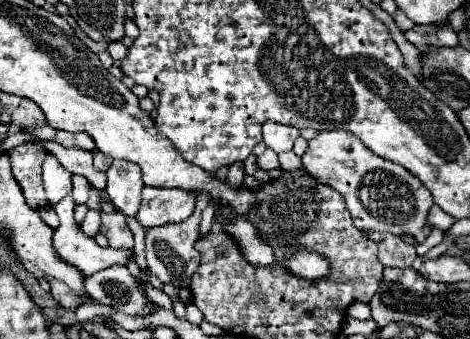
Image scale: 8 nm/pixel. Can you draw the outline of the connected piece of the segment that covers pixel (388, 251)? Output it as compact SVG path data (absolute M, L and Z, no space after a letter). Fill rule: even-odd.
M364 232L368 238L372 238L380 246L378 260L384 266L392 268L408 268L416 260L416 248L412 244L406 244L402 238L388 234L388 232Z

